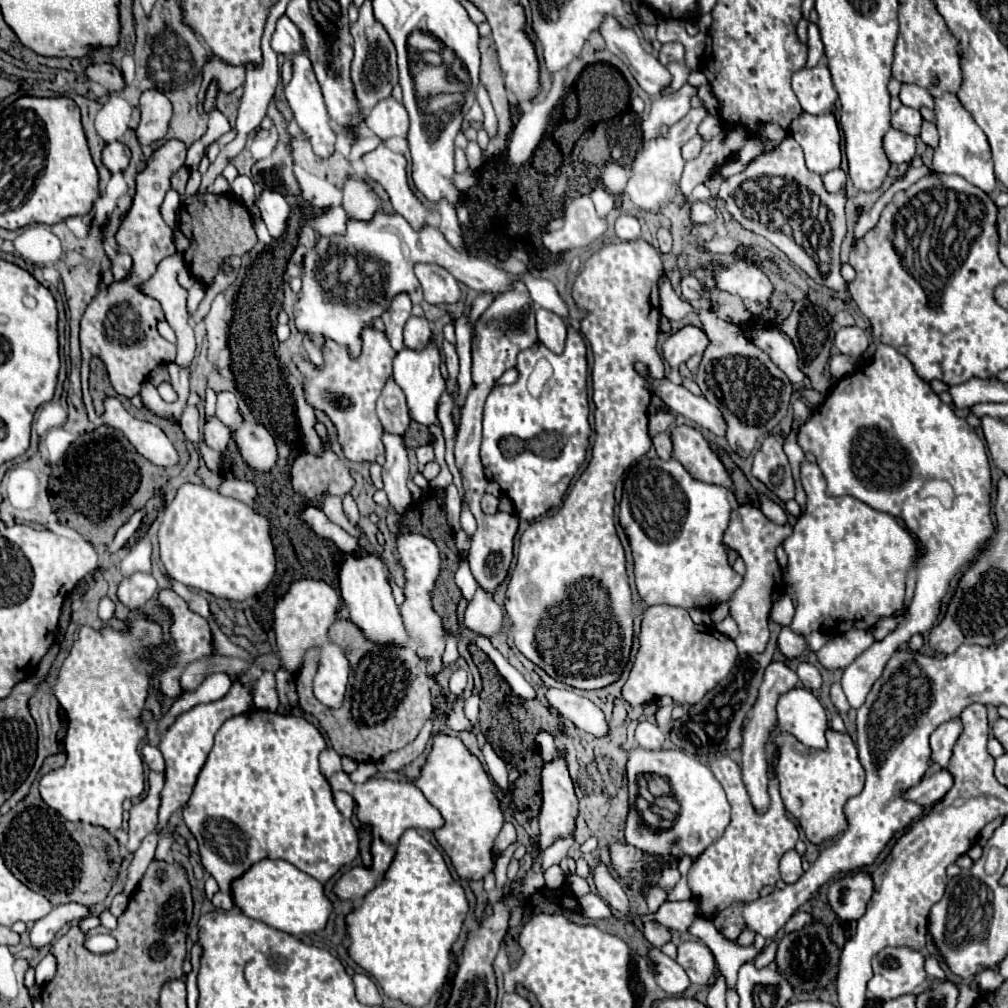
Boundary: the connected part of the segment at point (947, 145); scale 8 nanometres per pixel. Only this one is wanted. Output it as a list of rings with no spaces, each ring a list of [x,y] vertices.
[[[946,94],[936,100],[936,118],[938,118],[938,132],[940,132],[940,144],[934,150],[934,162],[932,170],[938,174],[956,174],[968,180],[970,184],[978,186],[986,194],[990,194],[996,188],[996,176],[992,170],[992,156],[990,146],[980,130],[980,126],[974,124],[970,114],[958,104],[958,98],[952,94]]]

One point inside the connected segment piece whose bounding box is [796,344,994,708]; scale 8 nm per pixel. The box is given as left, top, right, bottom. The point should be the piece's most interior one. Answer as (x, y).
(881, 434)

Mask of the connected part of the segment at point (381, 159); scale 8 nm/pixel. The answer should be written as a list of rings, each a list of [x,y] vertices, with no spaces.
[[[380,144],[372,152],[364,154],[362,160],[366,164],[366,174],[388,192],[394,210],[402,214],[414,228],[420,228],[426,222],[428,210],[408,188],[406,158],[386,148],[386,144]]]

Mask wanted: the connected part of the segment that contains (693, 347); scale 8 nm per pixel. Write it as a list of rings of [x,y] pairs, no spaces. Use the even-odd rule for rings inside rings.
[[[686,324],[678,332],[674,332],[662,346],[662,350],[664,350],[662,356],[670,364],[670,371],[667,374],[668,379],[676,385],[681,385],[680,373],[672,373],[672,369],[678,371],[680,364],[684,364],[690,356],[704,354],[708,344],[710,344],[710,340],[700,326]]]

